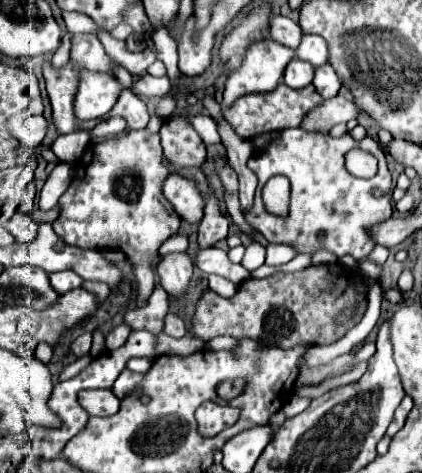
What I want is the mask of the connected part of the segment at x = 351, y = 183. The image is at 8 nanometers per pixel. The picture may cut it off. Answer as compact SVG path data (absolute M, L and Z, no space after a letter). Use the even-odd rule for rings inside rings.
M301 127L295 129L285 129L279 131L277 137L273 141L269 141L259 153L253 153L253 157L247 161L249 169L257 175L259 185L257 185L257 193L255 193L255 203L253 209L245 215L247 223L257 229L269 243L287 243L293 245L299 253L313 253L315 249L329 249L333 251L337 257L343 255L351 255L357 261L363 259L365 255L369 255L369 251L375 247L375 243L369 239L367 235L367 227L387 221L393 215L393 201L391 201L391 193L393 193L393 179L387 171L387 161L385 161L385 153L379 145L379 141L375 137L365 137L361 141L355 141L349 133L345 133L343 137L331 137L331 135L321 135L321 133L311 133L305 131ZM353 147L361 147L369 153L373 153L379 159L379 171L375 177L371 179L357 179L353 175L349 175L345 171L343 165L343 155L353 149ZM273 175L285 175L291 181L291 199L289 199L289 213L287 217L279 217L273 215L265 209L261 191L265 187L265 183L269 181L269 177ZM319 233L323 233L325 237L319 239Z

